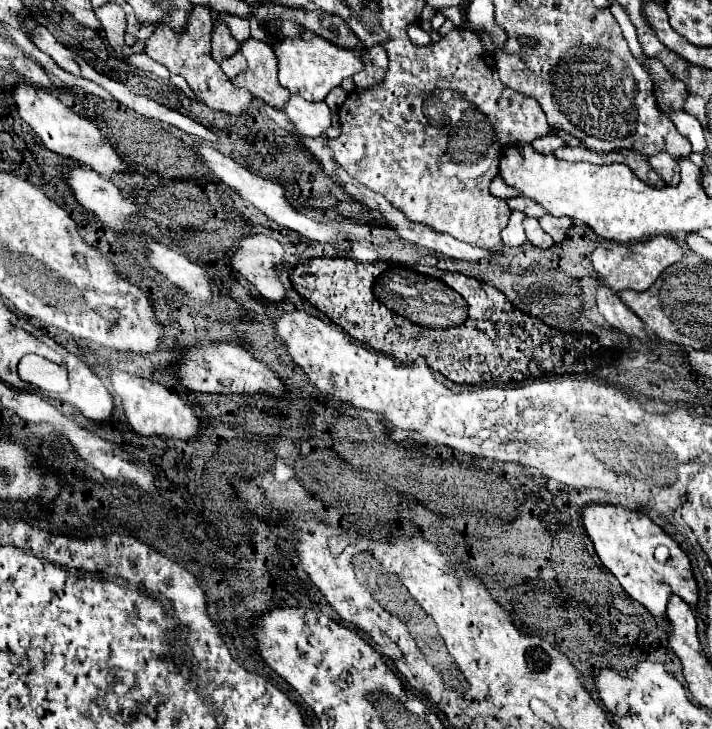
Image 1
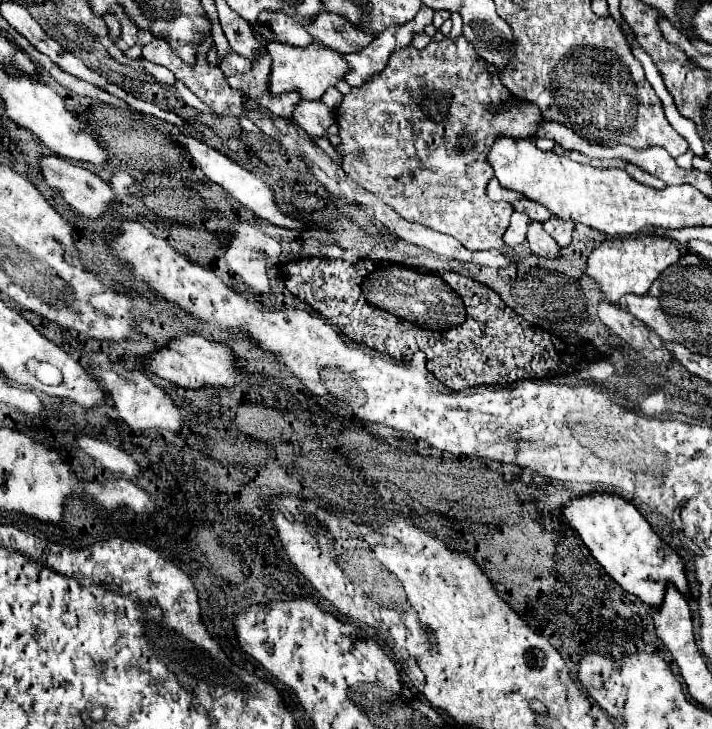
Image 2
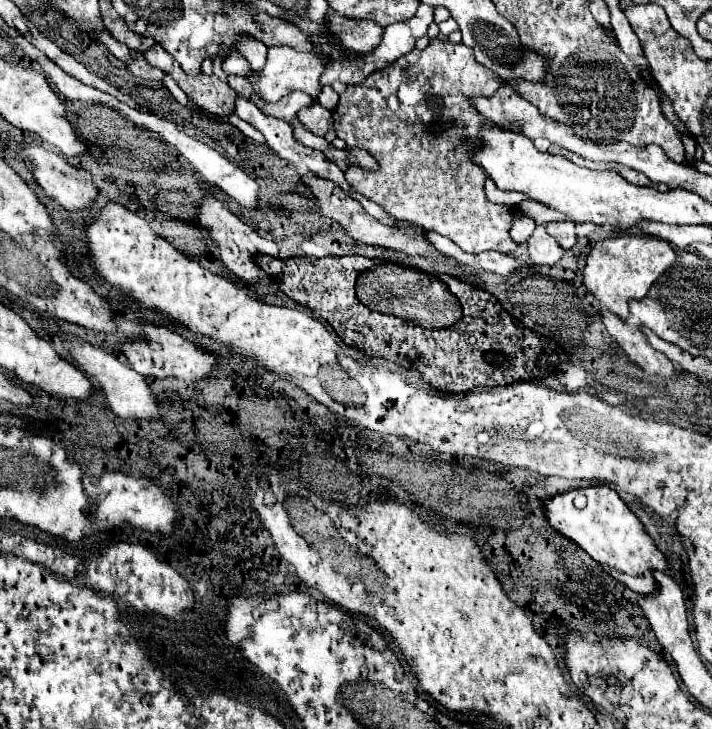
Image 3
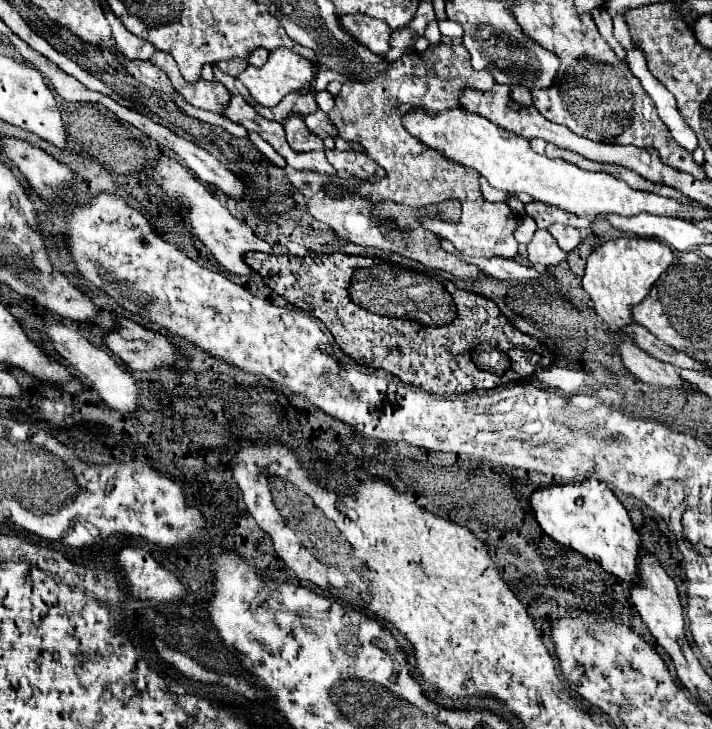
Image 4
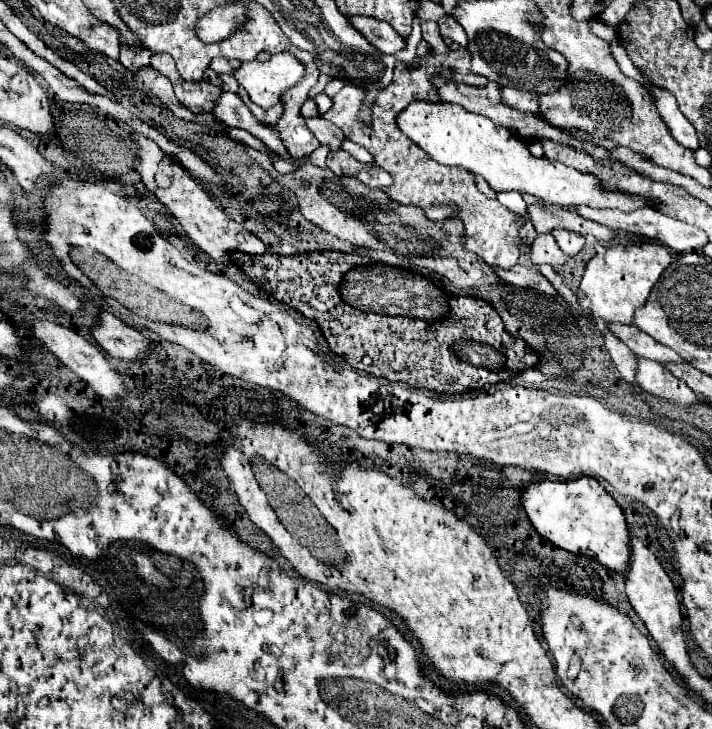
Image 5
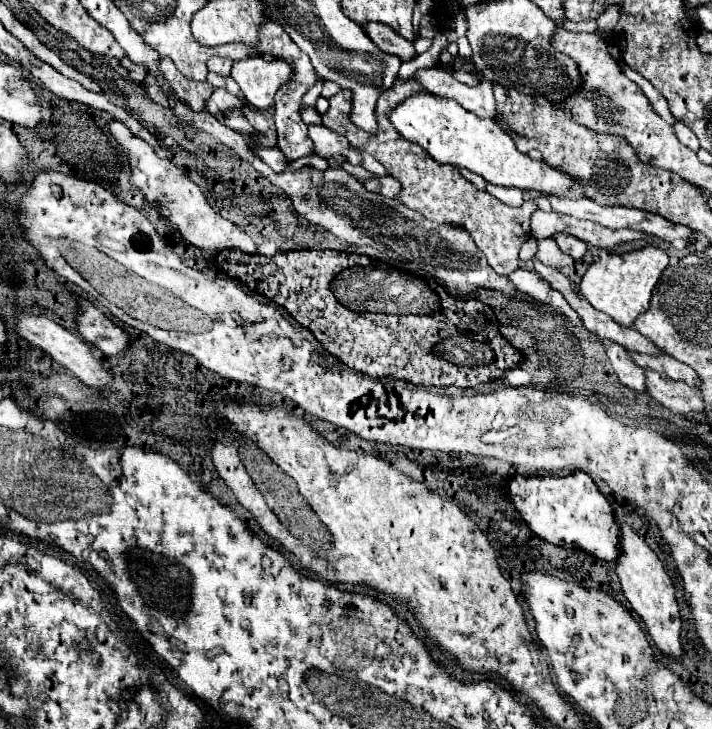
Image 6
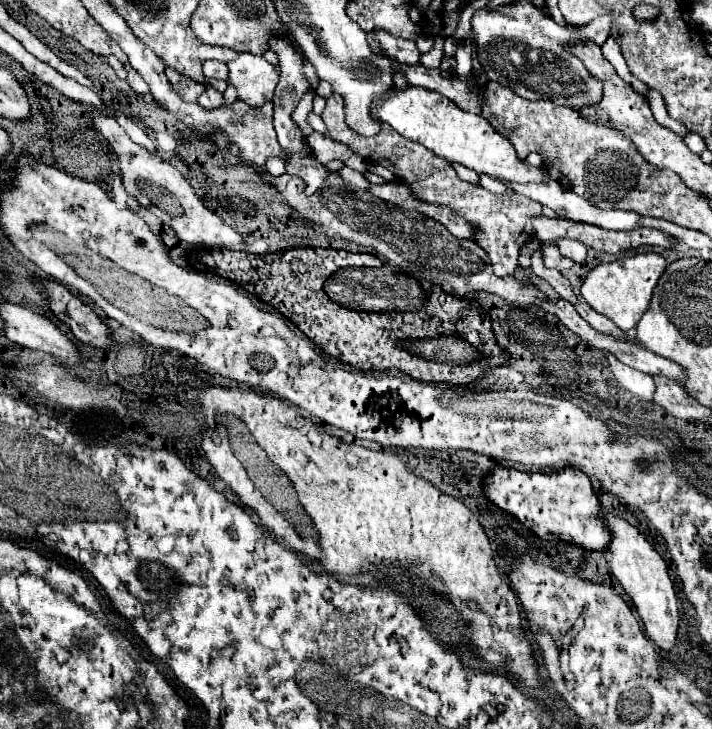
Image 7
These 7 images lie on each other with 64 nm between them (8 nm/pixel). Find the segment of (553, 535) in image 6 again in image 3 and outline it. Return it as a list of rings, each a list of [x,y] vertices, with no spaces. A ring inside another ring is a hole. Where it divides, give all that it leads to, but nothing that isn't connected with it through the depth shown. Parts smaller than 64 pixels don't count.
[[[588,486],[580,490],[568,490],[556,496],[548,496],[542,502],[544,518],[550,528],[570,542],[578,544],[584,552],[588,552],[612,578],[620,580],[624,586],[638,594],[652,594],[656,590],[656,582],[652,578],[652,568],[660,568],[668,572],[668,562],[662,552],[654,546],[652,538],[644,532],[642,522],[630,512],[630,508],[622,502],[622,498],[608,486]],[[584,496],[586,502],[576,506],[576,498]]]

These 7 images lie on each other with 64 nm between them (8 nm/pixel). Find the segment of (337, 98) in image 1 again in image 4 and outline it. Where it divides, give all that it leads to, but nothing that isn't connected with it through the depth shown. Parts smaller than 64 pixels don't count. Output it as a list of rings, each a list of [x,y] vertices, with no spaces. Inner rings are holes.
[[[322,90],[322,92],[316,92],[316,102],[322,112],[330,112],[330,108],[334,106],[334,96],[330,92]]]

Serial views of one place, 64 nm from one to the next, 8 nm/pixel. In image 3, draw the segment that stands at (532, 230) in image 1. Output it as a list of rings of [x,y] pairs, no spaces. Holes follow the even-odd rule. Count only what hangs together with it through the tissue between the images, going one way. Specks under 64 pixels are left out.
[[[536,226],[534,234],[530,236],[528,240],[528,254],[530,254],[530,260],[538,266],[544,266],[544,264],[556,264],[564,250],[556,244],[556,240],[546,232],[544,226]]]

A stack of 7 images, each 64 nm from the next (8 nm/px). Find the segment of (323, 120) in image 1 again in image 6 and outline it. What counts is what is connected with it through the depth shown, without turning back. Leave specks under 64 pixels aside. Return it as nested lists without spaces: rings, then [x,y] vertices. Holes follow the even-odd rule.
[[[308,126],[308,136],[314,142],[316,156],[320,156],[324,160],[342,156],[352,166],[362,166],[362,154],[354,152],[344,136],[328,130],[326,126]]]

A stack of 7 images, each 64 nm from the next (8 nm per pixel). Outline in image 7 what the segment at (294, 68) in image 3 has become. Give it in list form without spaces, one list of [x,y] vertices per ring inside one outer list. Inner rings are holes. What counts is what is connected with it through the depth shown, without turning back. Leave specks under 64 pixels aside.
[[[242,52],[226,66],[228,66],[228,84],[236,88],[238,100],[246,102],[248,106],[260,106],[272,100],[280,70],[272,68],[272,64],[264,60],[264,56]]]

